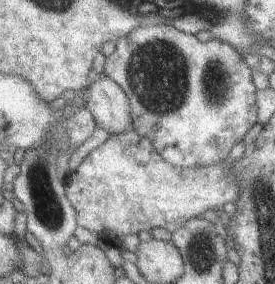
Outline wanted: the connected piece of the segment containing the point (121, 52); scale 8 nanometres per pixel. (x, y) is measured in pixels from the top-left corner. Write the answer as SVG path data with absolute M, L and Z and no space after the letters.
M158 24L155 26L138 26L136 29L127 33L124 37L115 41L116 49L113 54L105 57L103 74L115 81L129 97L132 112L132 129L136 130L141 136L148 138L155 150L168 163L180 167L207 166L208 164L218 163L224 160L232 147L239 143L252 126L257 123L257 91L252 78L255 76L253 71L245 62L244 54L240 53L236 48L223 41L212 38L209 41L202 42L194 38L192 34L178 31L175 27Z

